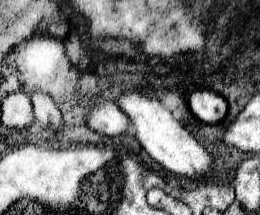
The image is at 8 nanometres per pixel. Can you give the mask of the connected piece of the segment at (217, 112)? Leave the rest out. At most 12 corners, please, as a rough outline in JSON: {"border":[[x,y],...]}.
{"border":[[210,90],[188,92],[192,114],[206,124],[220,122],[226,100]]}

